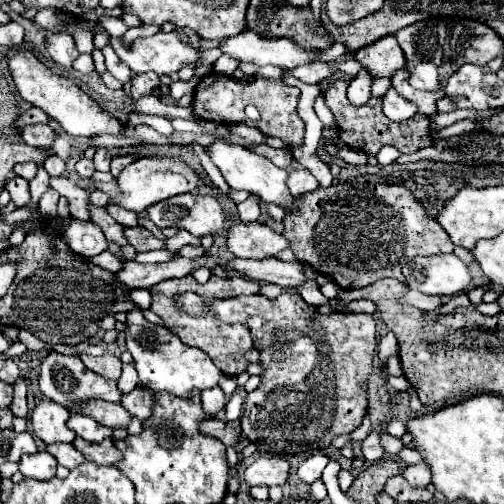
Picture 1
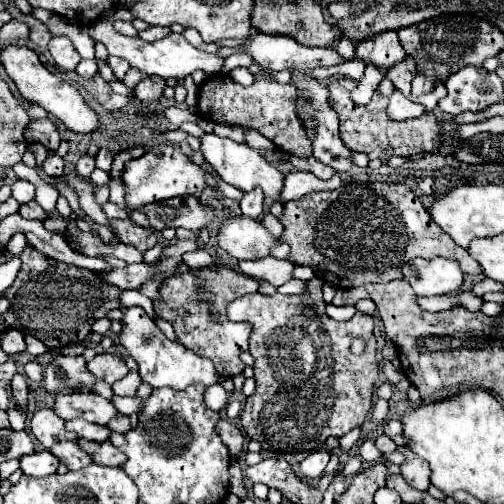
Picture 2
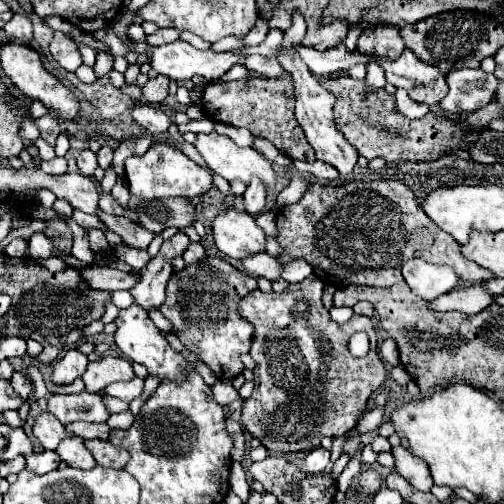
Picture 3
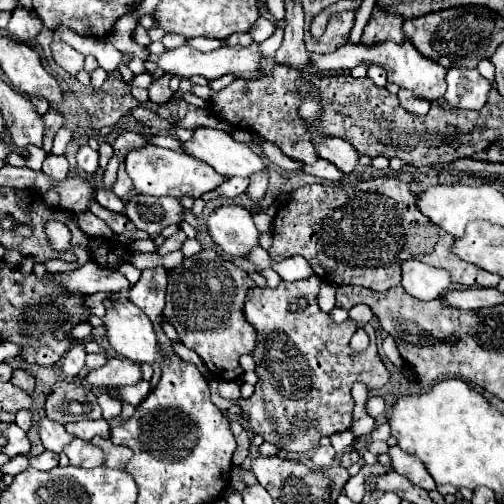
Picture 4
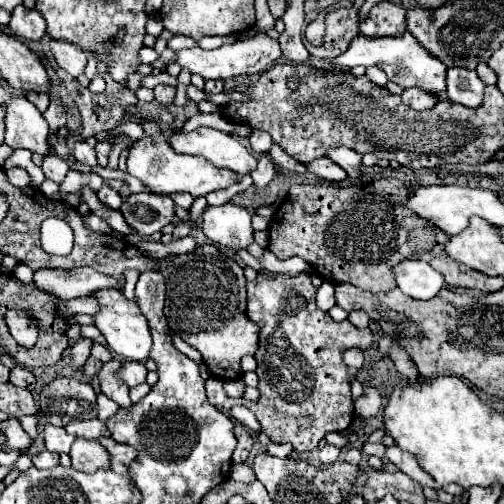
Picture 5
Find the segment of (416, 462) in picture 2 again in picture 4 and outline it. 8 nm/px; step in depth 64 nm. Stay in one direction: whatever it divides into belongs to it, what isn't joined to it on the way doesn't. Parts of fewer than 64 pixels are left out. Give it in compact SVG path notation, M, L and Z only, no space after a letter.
M398 446L390 448L388 450L388 456L392 460L394 470L398 474L406 476L408 480L412 480L412 484L416 484L416 486L420 486L424 490L436 490L436 482L432 480L432 476L428 474L428 470L424 468L424 464L416 456L400 450Z

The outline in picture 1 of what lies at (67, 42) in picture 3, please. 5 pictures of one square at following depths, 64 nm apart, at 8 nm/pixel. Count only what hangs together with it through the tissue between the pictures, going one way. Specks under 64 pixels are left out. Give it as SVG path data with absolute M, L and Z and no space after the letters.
M50 34L46 38L46 50L52 60L64 68L72 68L72 62L78 58L78 50L70 34Z

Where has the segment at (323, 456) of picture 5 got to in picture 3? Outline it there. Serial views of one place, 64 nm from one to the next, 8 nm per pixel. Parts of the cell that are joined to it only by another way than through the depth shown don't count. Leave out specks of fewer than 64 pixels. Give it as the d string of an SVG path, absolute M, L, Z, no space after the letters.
M314 448L312 452L308 452L308 456L304 460L304 470L308 474L320 474L328 468L328 464L330 464L330 450Z

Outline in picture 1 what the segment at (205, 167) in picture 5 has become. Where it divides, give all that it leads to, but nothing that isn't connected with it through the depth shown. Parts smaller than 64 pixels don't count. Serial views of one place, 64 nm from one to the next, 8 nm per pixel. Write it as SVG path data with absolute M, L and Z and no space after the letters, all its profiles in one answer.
M144 156L128 164L122 174L118 176L118 186L120 194L116 198L110 198L110 204L118 204L126 210L132 210L140 214L146 210L150 204L162 202L170 196L184 194L184 192L196 192L200 176L196 170L192 170L180 156Z

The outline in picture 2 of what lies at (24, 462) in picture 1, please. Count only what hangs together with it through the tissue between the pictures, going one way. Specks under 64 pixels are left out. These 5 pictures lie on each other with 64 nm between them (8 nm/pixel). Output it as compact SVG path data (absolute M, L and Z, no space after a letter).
M42 450L42 452L34 452L30 456L22 456L20 458L20 468L24 474L28 476L48 476L48 474L54 474L58 470L58 458L48 452L48 450Z

